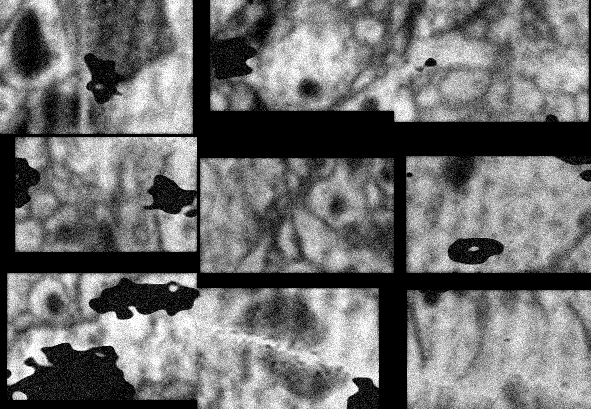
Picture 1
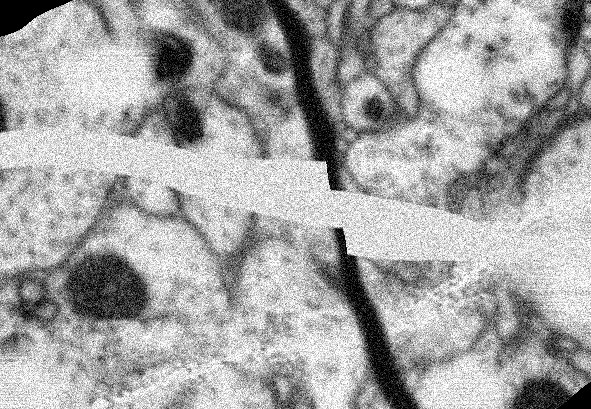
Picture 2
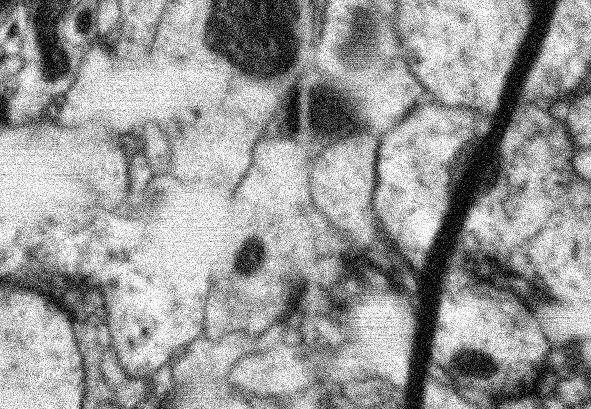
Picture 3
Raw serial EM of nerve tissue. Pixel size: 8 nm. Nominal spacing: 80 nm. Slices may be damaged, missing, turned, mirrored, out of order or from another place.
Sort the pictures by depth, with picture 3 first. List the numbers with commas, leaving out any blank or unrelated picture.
3, 1, 2

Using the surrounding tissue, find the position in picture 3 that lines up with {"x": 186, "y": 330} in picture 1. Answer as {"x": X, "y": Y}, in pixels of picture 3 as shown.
{"x": 17, "y": 223}

